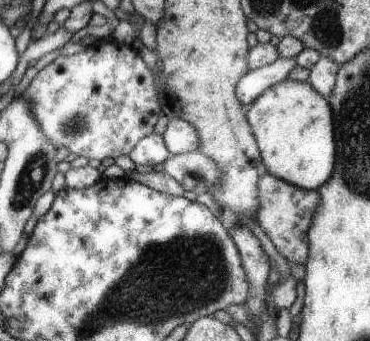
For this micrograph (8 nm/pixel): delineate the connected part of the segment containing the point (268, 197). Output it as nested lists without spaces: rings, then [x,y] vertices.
[[[266,173],[259,178],[259,199],[260,210],[256,214],[258,226],[272,240],[276,250],[284,258],[294,264],[306,264],[310,256],[308,230],[315,218],[316,209],[320,206],[319,191],[292,186],[292,183],[284,182],[284,179]]]

